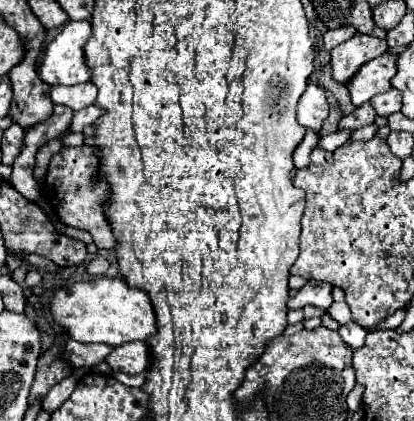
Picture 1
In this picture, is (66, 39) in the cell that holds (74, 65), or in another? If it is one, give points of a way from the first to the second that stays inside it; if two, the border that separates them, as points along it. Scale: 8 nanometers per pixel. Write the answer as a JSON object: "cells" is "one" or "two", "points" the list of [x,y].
{"cells":"one","points":[[75,52]]}

